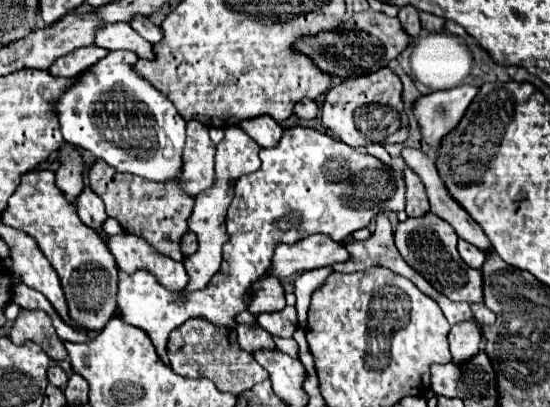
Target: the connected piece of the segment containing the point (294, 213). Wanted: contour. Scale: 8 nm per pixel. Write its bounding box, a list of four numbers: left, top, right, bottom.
[115,126,383,364]

